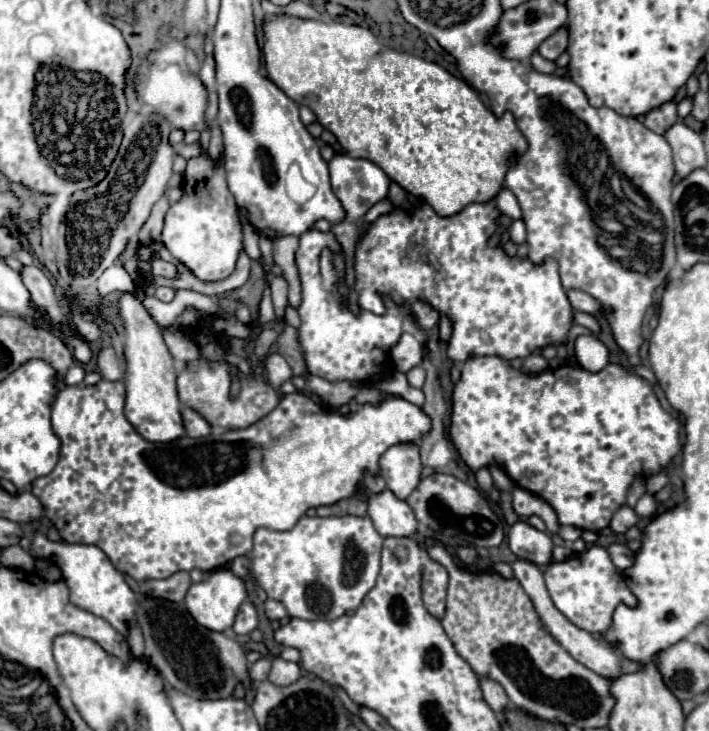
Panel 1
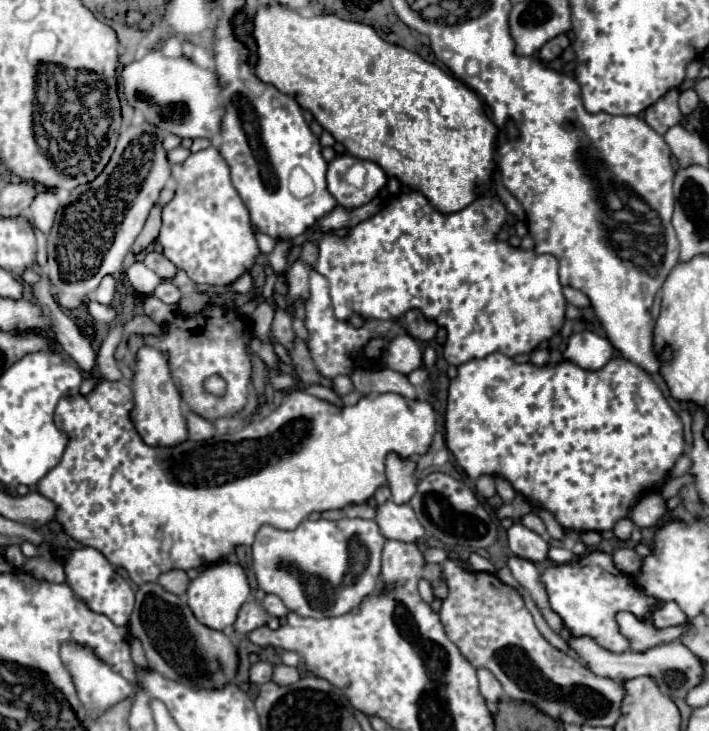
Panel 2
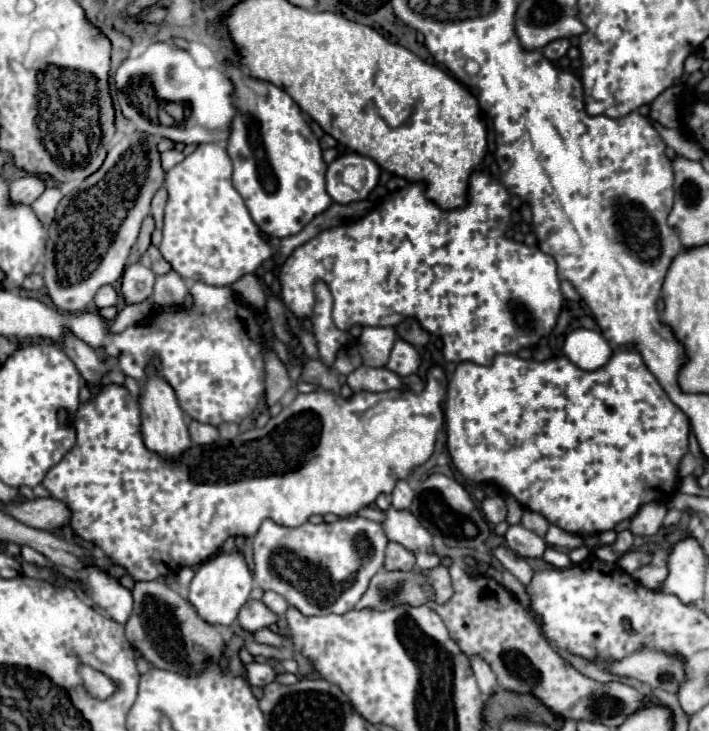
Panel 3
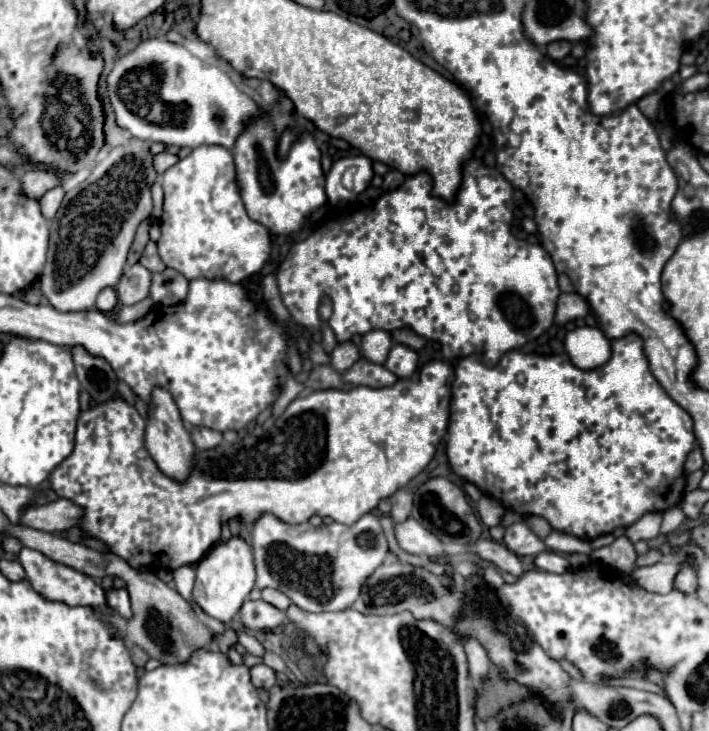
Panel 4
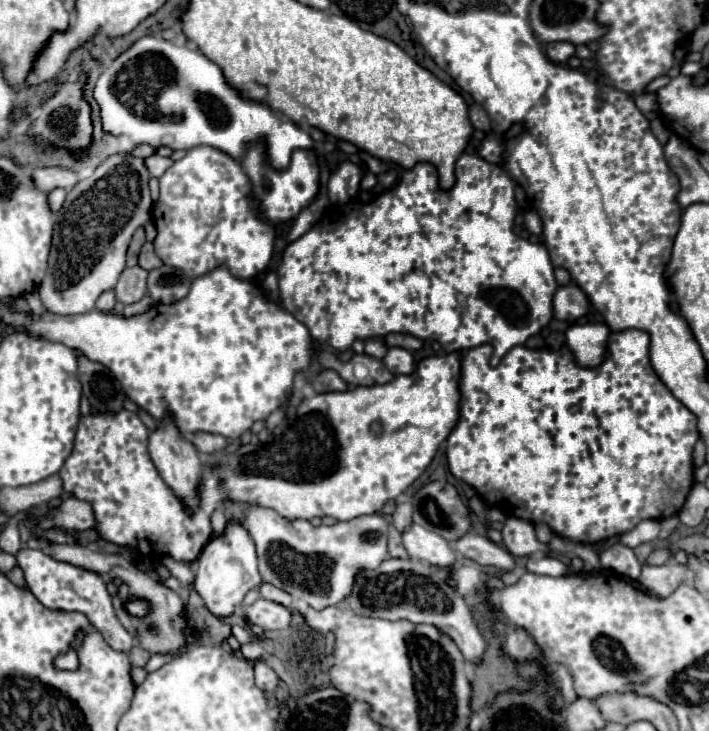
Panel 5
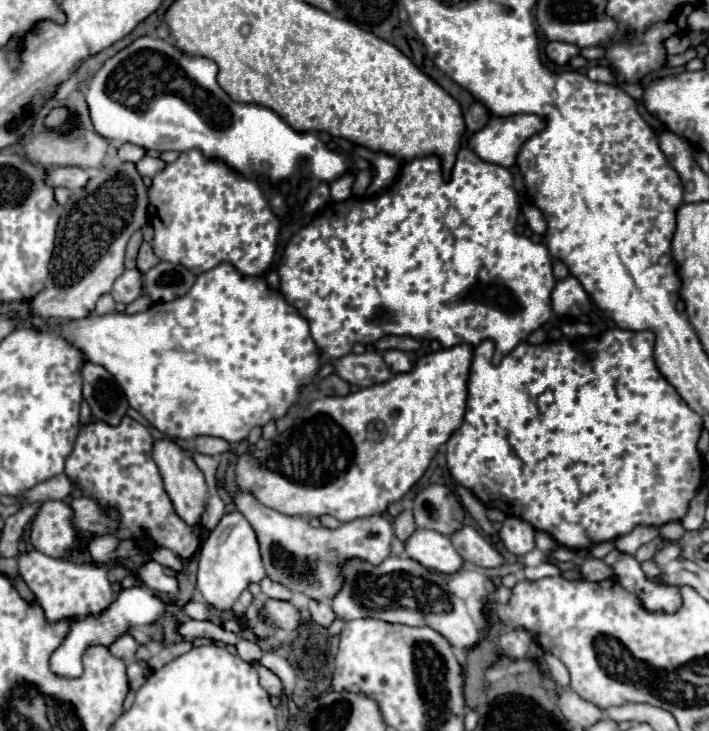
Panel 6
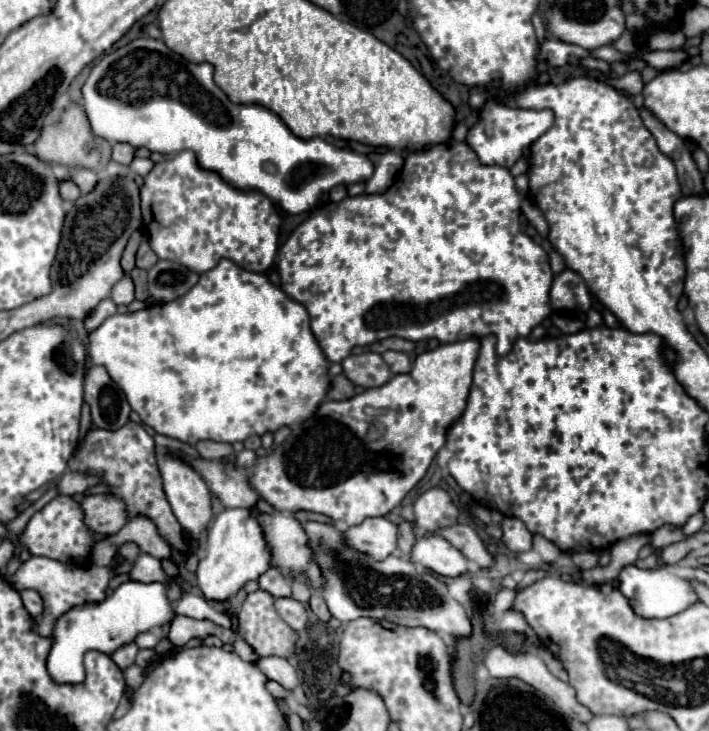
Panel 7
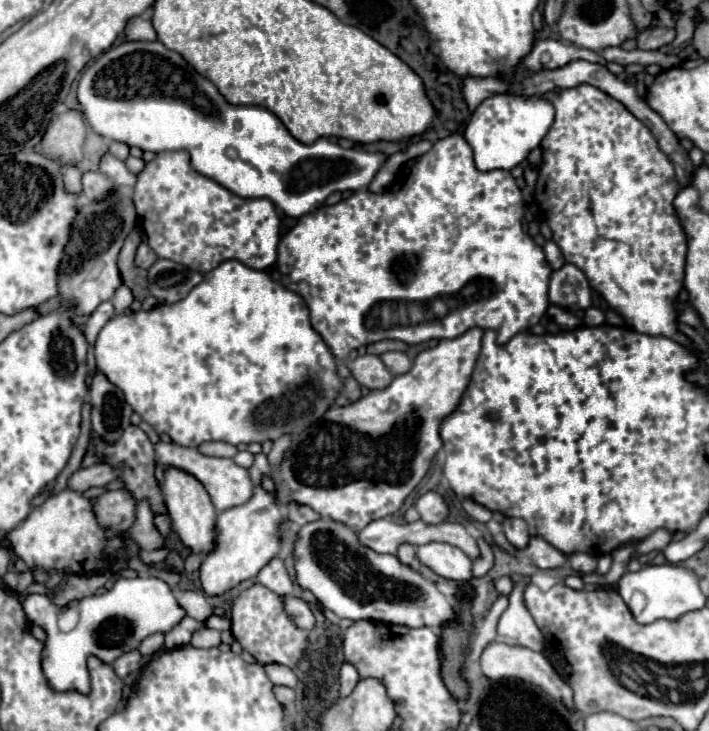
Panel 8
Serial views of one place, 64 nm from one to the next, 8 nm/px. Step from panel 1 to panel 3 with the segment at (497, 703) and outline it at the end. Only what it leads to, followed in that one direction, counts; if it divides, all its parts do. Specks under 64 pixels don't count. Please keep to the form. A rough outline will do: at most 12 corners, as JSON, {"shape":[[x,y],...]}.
{"shape":[[480,654],[470,658],[474,678],[484,696],[500,688]]}

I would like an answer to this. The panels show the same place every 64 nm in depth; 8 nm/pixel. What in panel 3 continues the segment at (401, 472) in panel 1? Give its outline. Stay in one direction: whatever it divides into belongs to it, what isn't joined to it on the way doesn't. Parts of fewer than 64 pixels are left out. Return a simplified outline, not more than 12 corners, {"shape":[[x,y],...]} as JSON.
{"shape":[[406,480],[396,484],[392,506],[408,510],[414,490]]}

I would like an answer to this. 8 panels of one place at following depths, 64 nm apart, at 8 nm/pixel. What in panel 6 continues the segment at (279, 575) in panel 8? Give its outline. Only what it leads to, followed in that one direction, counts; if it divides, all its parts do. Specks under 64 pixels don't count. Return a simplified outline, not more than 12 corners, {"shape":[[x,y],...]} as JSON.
{"shape":[[268,576],[260,582],[266,598],[290,600],[292,592]]}

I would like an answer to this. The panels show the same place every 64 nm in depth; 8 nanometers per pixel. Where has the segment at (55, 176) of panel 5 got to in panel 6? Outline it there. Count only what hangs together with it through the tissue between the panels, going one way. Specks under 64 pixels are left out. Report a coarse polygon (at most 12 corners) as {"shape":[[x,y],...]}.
{"shape":[[54,168],[48,184],[84,188],[90,176],[82,168]]}

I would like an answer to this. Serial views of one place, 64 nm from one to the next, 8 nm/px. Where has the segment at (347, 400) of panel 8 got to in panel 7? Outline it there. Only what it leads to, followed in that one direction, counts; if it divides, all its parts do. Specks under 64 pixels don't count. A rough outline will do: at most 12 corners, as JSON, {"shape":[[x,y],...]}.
{"shape":[[336,376],[328,392],[330,400],[354,396],[354,386],[346,376]]}

